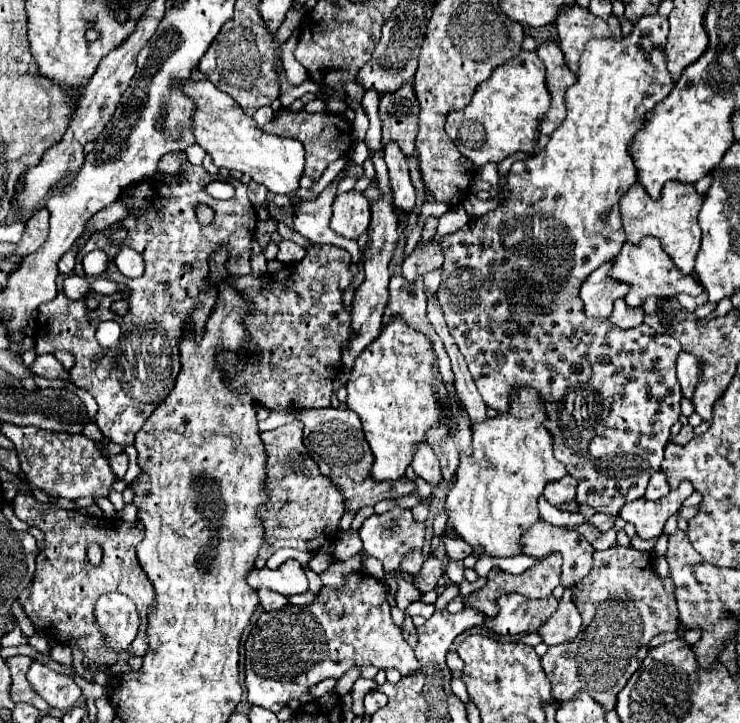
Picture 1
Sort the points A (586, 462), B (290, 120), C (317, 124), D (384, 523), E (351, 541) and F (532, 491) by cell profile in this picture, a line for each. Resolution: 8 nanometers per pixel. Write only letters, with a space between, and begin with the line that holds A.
A
B C
D
E
F

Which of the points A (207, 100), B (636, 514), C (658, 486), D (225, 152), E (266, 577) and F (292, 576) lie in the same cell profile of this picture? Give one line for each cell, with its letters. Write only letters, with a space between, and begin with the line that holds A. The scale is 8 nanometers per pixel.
A D
B
C
E F

